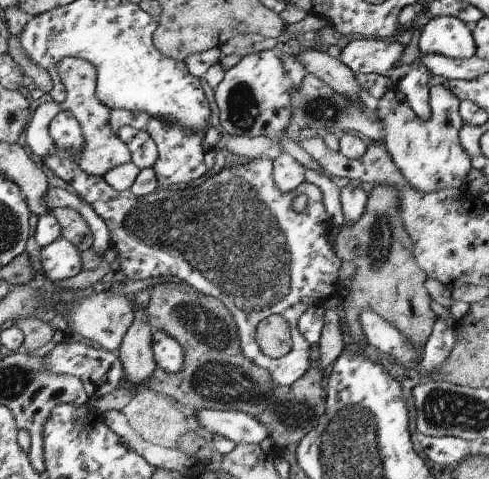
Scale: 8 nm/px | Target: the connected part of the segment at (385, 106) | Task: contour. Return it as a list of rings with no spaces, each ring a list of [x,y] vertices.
[[[401,84],[391,85],[379,99],[377,117],[383,126],[384,145],[391,159],[407,179],[407,183],[423,193],[439,191],[439,189],[465,189],[467,175],[471,171],[471,157],[461,147],[459,131],[464,122],[459,111],[460,99],[455,97],[449,88],[443,85],[430,87],[430,118],[423,121],[411,109],[401,89]]]

